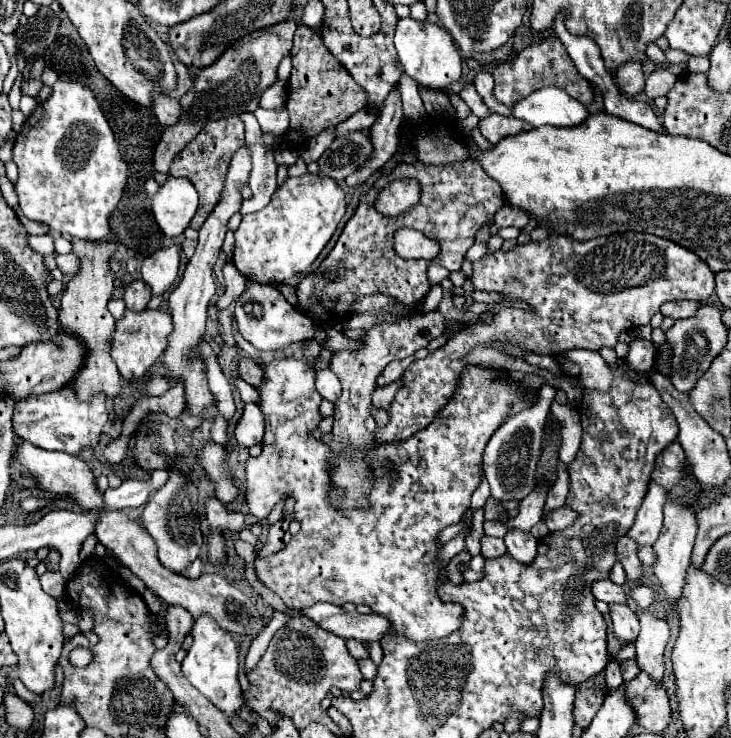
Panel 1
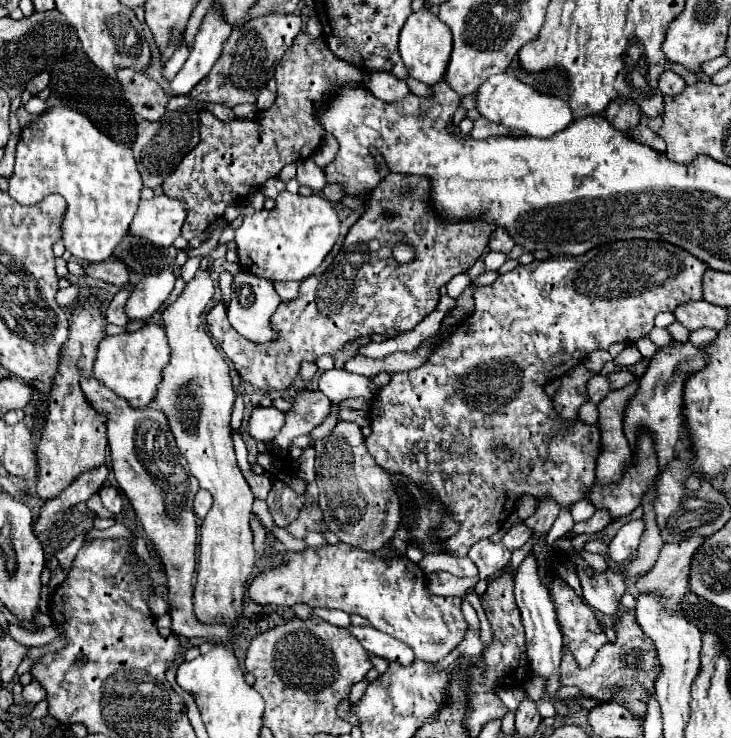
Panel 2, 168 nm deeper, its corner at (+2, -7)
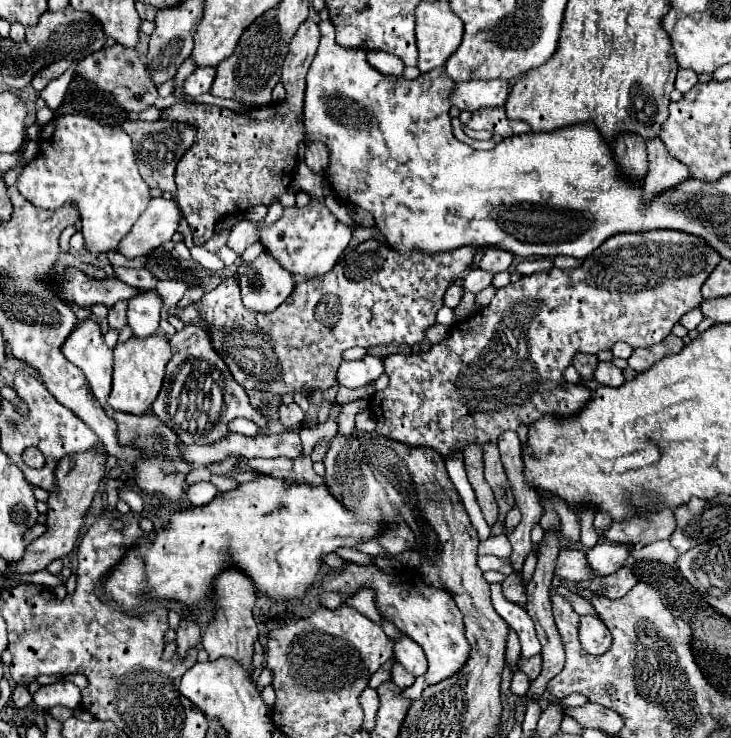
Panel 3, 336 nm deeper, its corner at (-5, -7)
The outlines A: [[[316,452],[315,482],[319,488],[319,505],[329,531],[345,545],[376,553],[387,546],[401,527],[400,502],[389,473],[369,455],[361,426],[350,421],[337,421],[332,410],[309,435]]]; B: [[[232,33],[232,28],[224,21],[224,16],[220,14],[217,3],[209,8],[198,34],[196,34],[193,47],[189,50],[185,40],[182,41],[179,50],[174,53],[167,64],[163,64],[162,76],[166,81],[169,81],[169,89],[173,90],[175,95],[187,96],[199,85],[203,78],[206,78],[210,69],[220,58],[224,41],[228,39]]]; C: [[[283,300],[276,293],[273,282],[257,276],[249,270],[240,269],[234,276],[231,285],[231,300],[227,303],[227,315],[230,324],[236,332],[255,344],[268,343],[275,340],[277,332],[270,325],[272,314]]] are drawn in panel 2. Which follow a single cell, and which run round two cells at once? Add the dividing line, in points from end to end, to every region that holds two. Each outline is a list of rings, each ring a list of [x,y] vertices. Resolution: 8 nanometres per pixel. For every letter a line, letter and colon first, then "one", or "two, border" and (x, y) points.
A: two, border (337, 421), (333, 430), (314, 446)
B: two, border (190, 50), (185, 62), (169, 81)
C: one

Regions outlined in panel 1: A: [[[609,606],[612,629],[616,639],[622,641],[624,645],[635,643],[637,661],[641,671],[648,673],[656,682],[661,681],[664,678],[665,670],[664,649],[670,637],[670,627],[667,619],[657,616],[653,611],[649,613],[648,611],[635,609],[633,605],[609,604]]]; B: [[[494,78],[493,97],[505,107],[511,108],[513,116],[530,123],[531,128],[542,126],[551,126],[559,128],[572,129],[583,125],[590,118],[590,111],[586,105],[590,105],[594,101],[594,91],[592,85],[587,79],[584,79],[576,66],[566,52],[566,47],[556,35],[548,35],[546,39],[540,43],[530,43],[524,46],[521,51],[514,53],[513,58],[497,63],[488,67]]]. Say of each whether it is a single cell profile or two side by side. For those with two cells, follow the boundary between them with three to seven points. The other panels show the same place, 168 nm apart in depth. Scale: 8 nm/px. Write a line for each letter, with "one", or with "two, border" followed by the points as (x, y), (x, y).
A: two, border (635, 609), (634, 614), (639, 627), (635, 643)
B: two, border (585, 105), (563, 88), (555, 85), (546, 85), (530, 92), (511, 108)

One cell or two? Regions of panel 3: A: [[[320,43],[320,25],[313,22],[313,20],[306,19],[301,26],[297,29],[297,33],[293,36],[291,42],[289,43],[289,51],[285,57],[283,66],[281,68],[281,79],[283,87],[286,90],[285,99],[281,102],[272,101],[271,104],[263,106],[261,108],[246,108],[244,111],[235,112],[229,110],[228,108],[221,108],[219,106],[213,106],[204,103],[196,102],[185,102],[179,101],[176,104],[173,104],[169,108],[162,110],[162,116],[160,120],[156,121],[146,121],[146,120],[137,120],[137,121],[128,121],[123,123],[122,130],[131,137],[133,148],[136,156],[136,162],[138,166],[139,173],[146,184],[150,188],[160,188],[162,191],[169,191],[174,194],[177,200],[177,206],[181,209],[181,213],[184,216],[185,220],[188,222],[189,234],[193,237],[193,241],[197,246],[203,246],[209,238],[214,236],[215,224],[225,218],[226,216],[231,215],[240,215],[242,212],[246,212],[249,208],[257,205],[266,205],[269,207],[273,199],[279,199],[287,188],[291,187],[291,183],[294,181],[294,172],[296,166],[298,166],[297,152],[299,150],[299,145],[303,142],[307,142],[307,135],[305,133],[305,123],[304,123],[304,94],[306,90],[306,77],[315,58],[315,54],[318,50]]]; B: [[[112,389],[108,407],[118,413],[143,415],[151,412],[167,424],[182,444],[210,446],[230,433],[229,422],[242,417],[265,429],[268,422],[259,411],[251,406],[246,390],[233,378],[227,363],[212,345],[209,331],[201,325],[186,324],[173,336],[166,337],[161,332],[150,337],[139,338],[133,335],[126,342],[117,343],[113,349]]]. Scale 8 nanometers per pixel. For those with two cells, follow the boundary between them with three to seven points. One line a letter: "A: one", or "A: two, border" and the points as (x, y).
A: two, border (161, 119), (178, 119), (190, 123), (196, 129), (194, 142), (175, 166), (173, 193)
B: two, border (168, 337), (171, 356), (166, 363), (160, 390), (150, 405), (151, 411)

